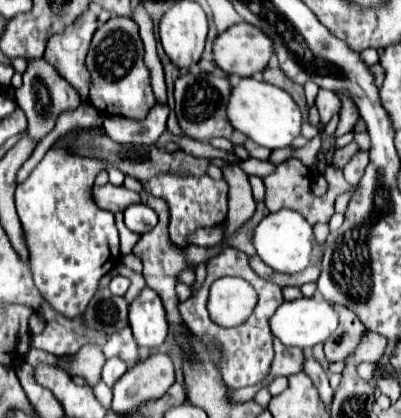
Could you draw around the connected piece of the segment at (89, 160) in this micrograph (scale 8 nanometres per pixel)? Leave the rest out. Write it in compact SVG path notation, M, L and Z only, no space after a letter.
M67 133L53 143L53 147L45 153L41 163L29 175L29 179L17 185L15 205L17 205L17 215L29 233L27 237L29 251L31 251L29 263L31 263L35 285L39 287L41 295L49 301L49 305L55 307L61 315L77 317L85 311L87 303L95 295L99 279L108 272L108 267L113 269L115 261L119 259L119 234L115 227L113 213L97 207L91 197L95 177L101 169L107 169L107 163L95 157L67 155L67 151L63 151L63 139L67 139Z

